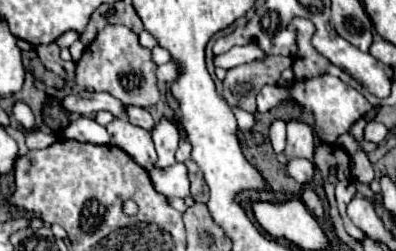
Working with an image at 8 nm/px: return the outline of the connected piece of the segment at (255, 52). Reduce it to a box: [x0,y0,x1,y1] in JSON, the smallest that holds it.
[213,43,265,70]

